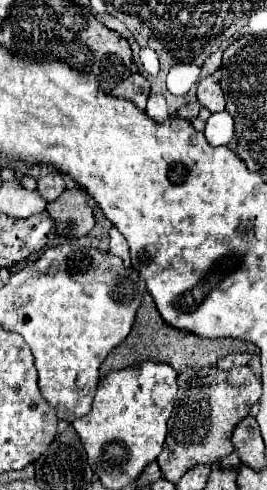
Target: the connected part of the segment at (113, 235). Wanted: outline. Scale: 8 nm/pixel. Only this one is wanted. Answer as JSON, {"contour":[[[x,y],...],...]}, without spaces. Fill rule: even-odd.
{"contour":[[[118,228],[110,230],[110,252],[120,256],[124,260],[124,266],[130,268],[130,254],[128,254],[128,242],[126,238],[118,232]]]}

